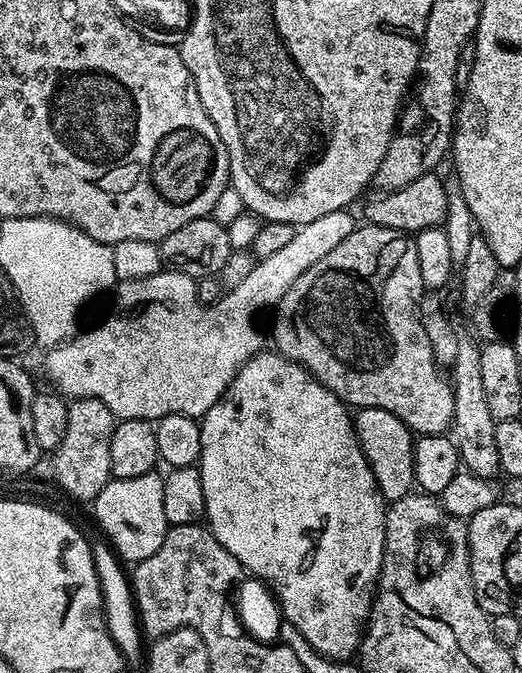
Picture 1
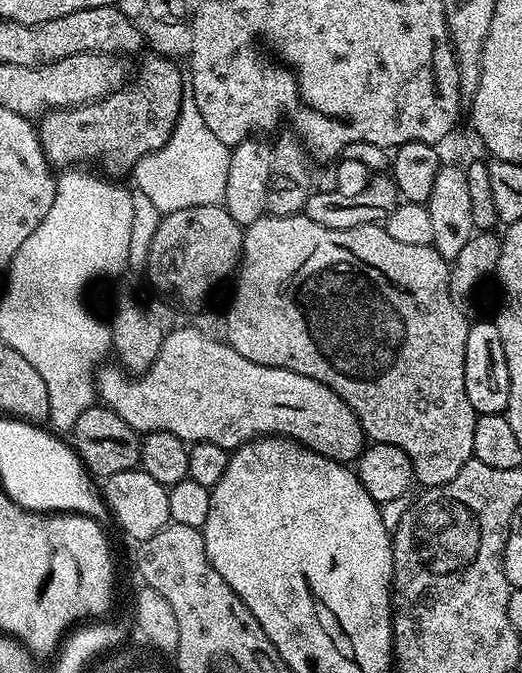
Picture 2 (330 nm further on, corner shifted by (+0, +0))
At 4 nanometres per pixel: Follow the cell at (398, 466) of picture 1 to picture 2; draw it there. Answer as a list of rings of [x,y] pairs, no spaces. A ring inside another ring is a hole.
[[[173,328],[148,371],[133,375],[120,366],[104,368],[95,373],[94,387],[99,403],[118,413],[137,434],[169,432],[185,442],[214,442],[229,450],[235,450],[257,436],[287,436],[289,440],[298,440],[310,450],[346,465],[359,460],[366,447],[360,419],[346,402],[342,402],[342,398],[338,398],[338,394],[334,394],[332,388],[285,368],[250,362],[227,342],[220,341],[219,344],[214,337],[196,328]]]

